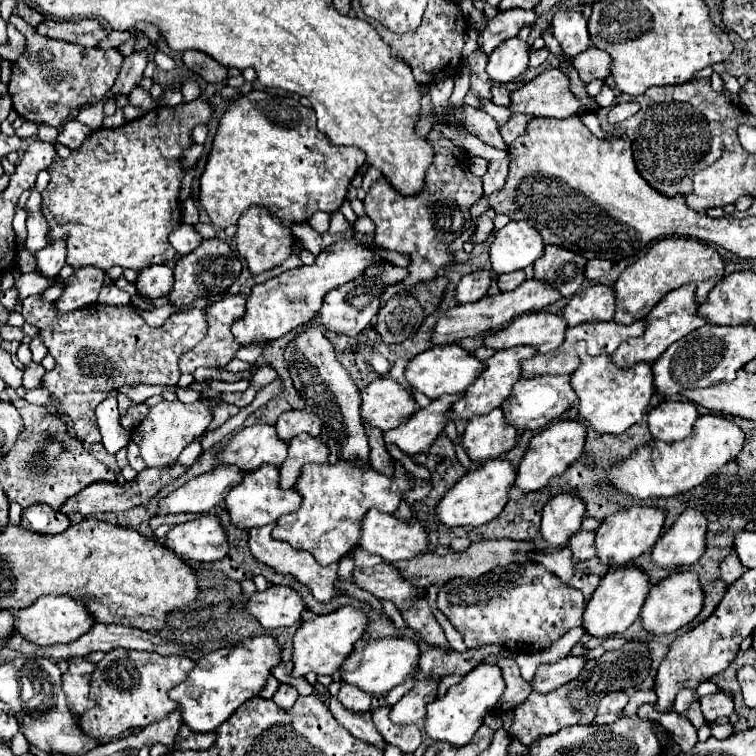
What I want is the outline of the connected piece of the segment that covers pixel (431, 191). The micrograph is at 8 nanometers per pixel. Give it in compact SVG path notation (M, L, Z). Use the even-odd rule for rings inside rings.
M430 130L428 140L434 144L434 160L426 172L426 188L420 196L400 196L384 178L372 184L370 192L364 198L364 208L370 220L376 224L374 242L382 248L408 254L408 278L398 284L392 284L382 294L382 302L390 300L394 294L408 292L414 284L434 280L456 264L456 256L450 250L450 244L460 238L472 226L470 208L476 200L484 196L482 180L468 170L468 156L452 140L442 136L440 130Z

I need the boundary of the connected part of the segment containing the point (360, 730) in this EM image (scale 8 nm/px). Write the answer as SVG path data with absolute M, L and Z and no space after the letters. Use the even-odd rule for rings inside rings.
M336 698L326 700L326 706L330 708L332 716L346 728L350 730L356 738L368 742L368 744L376 744L376 748L384 750L386 748L386 740L382 738L382 734L378 732L378 728L374 726L372 720L372 712L352 712L346 710Z

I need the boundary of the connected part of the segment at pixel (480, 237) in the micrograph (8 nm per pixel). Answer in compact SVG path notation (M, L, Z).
M486 210L482 216L478 216L478 220L476 220L476 242L484 242L490 236L490 232L494 230L494 224L492 224L494 216L496 216L494 210Z

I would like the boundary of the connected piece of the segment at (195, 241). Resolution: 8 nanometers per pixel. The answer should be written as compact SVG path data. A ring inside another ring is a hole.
M182 224L176 232L172 232L172 236L170 236L170 244L174 246L174 250L180 254L180 256L184 256L184 254L190 254L192 250L196 250L196 246L200 246L202 244L202 236L200 236L200 232L194 228L194 226L190 226L190 224Z

